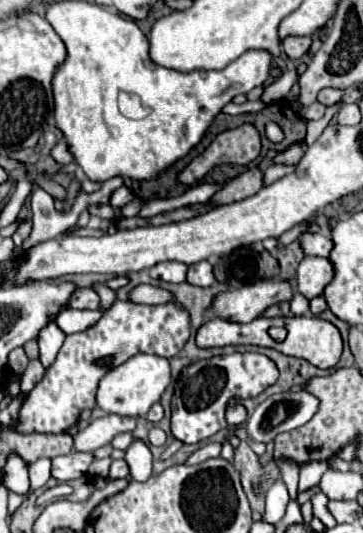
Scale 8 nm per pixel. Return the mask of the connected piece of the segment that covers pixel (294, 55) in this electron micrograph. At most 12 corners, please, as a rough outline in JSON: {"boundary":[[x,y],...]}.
{"boundary":[[294,38],[282,42],[288,58],[298,60],[310,50],[312,38]]}

